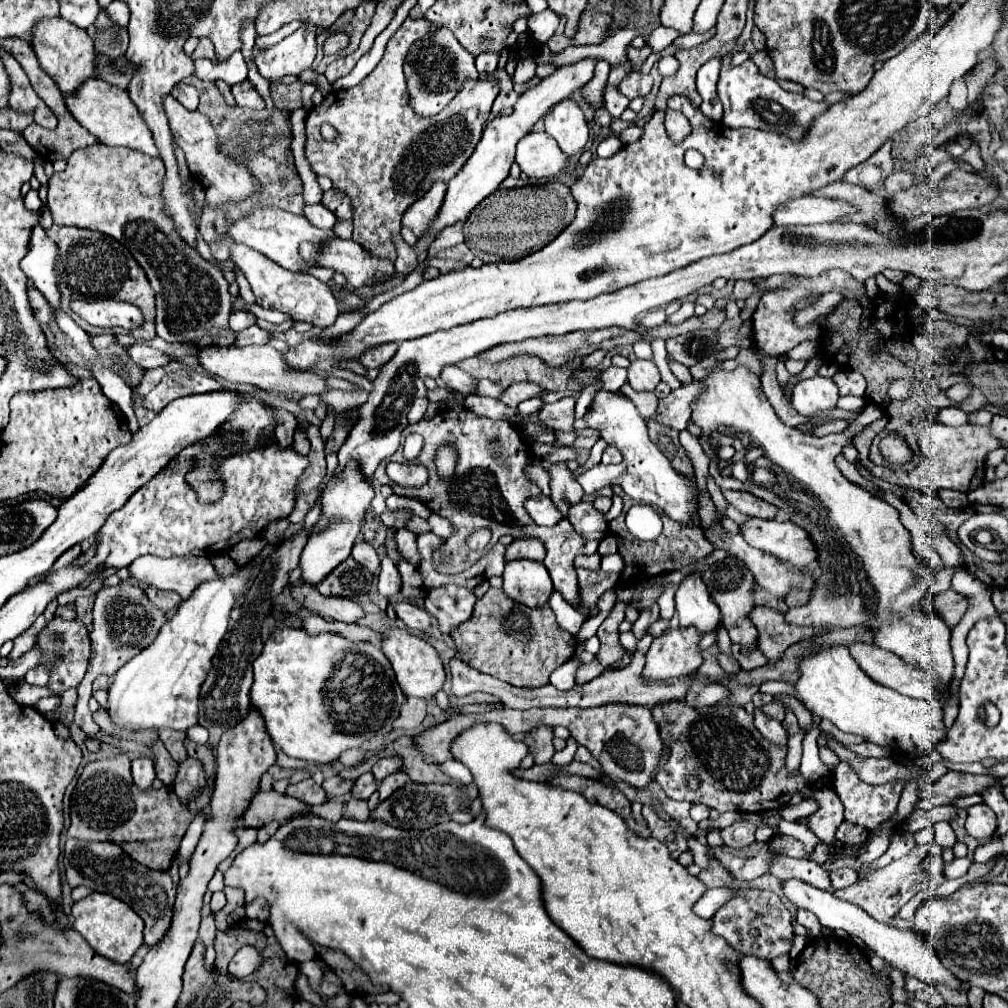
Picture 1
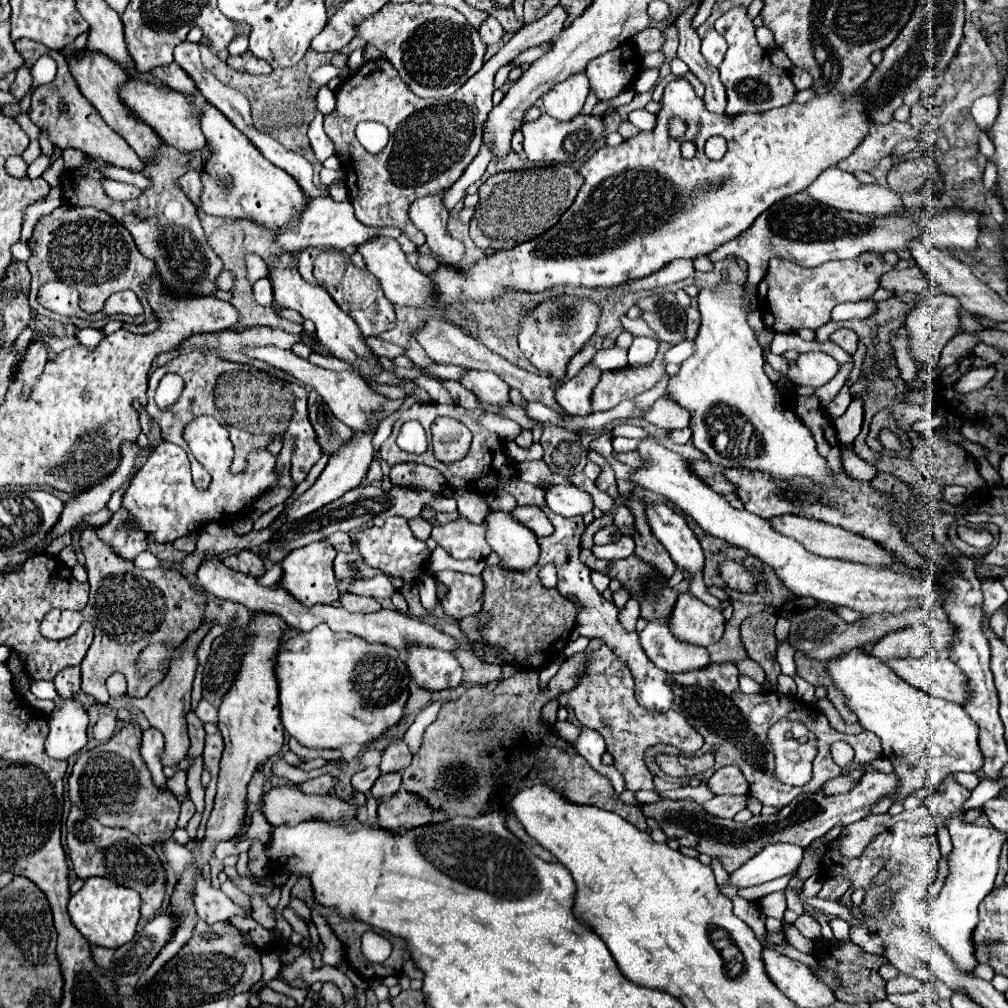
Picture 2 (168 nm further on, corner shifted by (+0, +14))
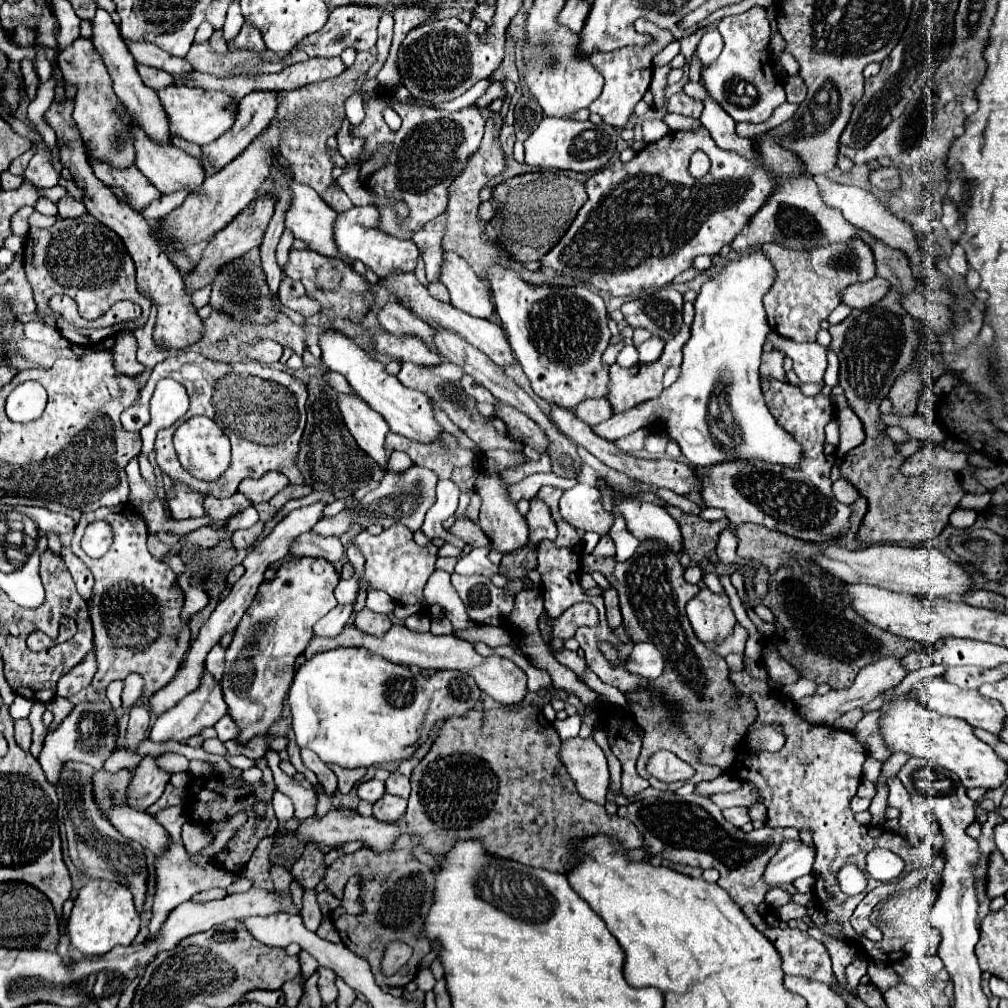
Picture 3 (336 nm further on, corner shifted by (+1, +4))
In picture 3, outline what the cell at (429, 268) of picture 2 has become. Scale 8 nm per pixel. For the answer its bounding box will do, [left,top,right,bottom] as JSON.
[428,282,450,302]

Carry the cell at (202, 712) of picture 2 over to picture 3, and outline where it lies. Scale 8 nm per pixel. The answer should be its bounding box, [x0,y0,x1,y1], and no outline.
[214,716,238,742]

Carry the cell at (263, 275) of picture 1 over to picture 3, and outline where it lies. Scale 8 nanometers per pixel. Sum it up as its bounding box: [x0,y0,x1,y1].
[320,316,442,444]

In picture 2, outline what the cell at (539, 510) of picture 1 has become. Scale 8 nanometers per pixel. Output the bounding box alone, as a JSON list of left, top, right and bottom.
[547,482,593,518]

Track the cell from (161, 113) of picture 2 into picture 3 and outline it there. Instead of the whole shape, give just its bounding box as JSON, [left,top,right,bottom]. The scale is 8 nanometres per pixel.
[156,86,234,146]

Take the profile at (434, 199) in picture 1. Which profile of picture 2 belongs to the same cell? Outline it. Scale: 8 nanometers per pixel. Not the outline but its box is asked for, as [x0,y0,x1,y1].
[409,194,465,268]

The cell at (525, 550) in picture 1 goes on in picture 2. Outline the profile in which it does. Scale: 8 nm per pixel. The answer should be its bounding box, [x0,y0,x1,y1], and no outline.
[513,506,553,536]

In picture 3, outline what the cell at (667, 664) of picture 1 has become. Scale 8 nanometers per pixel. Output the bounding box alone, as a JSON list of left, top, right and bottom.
[686,588,736,644]

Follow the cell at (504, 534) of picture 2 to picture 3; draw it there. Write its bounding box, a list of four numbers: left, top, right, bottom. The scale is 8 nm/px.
[476,468,530,554]

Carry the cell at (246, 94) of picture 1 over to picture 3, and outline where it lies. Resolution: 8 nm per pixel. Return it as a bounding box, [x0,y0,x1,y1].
[228,24,266,52]

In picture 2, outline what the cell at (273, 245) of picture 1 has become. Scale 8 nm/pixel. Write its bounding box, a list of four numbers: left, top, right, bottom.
[277,196,417,254]

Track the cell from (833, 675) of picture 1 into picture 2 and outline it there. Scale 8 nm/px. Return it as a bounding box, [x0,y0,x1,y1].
[827,650,983,794]

